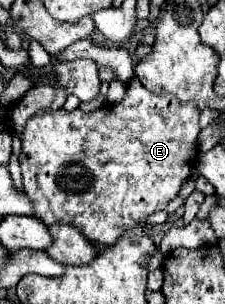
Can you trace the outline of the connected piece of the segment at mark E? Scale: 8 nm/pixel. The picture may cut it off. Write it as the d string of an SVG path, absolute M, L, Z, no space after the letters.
M133 77L127 83L127 93L125 99L117 105L103 105L101 109L93 111L93 113L83 113L81 109L75 111L53 111L53 113L41 113L35 115L33 119L27 121L23 137L21 137L21 155L19 155L19 163L21 163L21 173L23 173L23 187L27 197L33 203L33 215L39 217L45 225L53 225L53 223L65 223L71 227L77 227L89 241L101 243L105 247L113 245L125 231L133 229L139 221L143 221L145 217L153 215L155 211L161 211L167 207L167 203L177 197L183 181L189 177L189 173L193 171L195 163L197 163L197 135L199 135L199 109L193 103L179 103L179 99L175 99L173 95L157 95L149 89L145 89L141 85L141 81L137 77Z

